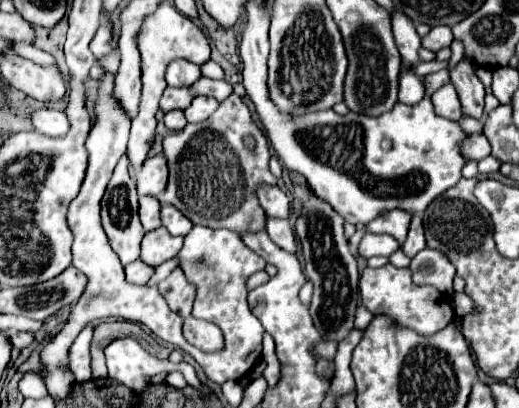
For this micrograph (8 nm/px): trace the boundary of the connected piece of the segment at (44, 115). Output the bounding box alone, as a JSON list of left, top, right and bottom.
[29,107,69,135]

